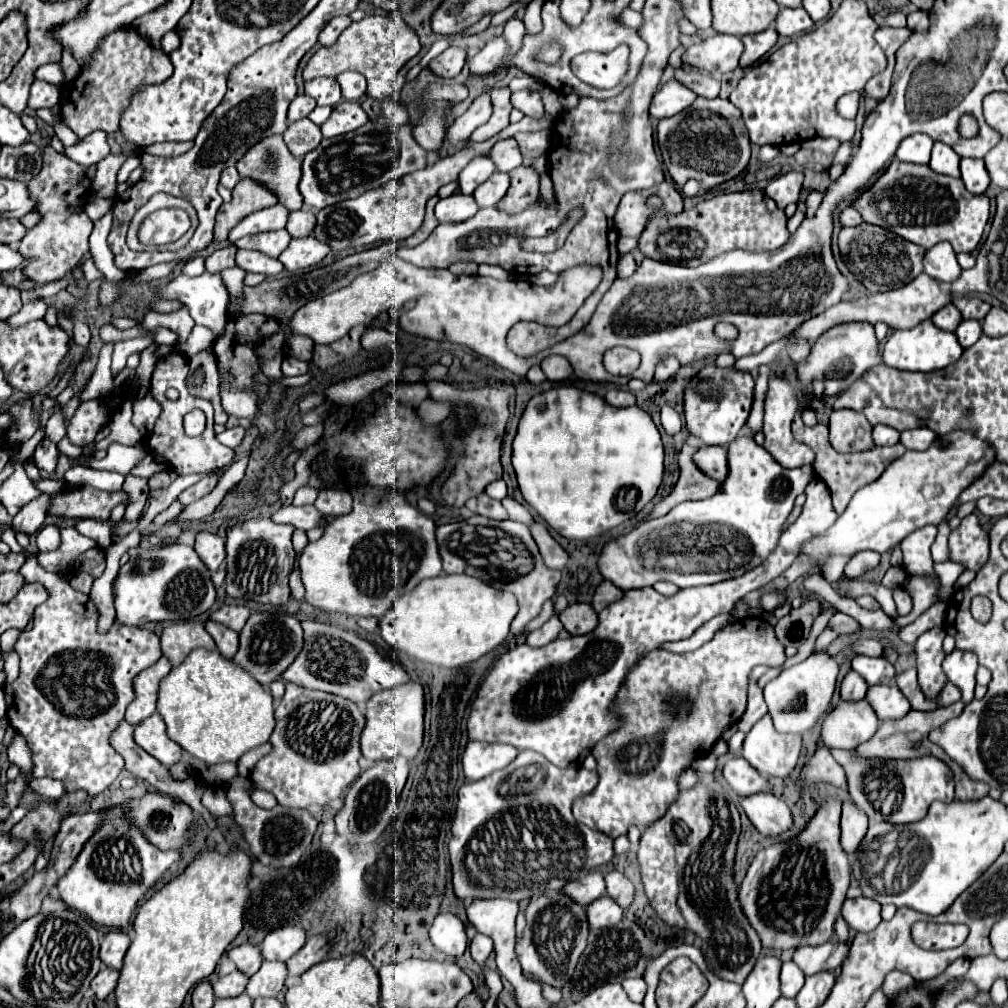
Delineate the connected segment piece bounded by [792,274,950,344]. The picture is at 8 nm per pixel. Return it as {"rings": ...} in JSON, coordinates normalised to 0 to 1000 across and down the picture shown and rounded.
{"rings":[[[913,272],[911,278],[905,278],[905,282],[899,282],[897,286],[875,290],[875,292],[863,292],[863,294],[851,296],[847,300],[833,300],[827,306],[821,306],[817,312],[796,319],[786,329],[786,337],[800,335],[804,341],[808,341],[821,325],[827,325],[827,323],[839,321],[839,319],[861,319],[861,321],[877,319],[883,325],[905,325],[909,321],[917,319],[919,315],[923,315],[929,308],[933,308],[940,300],[942,300],[942,290],[935,288],[933,282],[929,278],[925,278],[923,274]]]}

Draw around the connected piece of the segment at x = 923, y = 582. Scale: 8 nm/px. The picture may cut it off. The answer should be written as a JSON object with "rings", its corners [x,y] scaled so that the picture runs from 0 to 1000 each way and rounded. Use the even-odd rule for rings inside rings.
{"rings":[[[905,571],[899,579],[899,585],[907,597],[907,603],[905,607],[898,612],[891,612],[887,614],[889,621],[897,622],[907,615],[911,609],[915,609],[917,605],[921,605],[925,599],[927,599],[927,591],[929,591],[929,585],[931,585],[931,577],[927,577],[925,573],[911,573],[911,571]]]}

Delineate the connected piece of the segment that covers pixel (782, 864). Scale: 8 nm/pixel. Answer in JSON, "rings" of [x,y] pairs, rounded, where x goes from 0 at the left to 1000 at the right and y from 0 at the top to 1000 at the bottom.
{"rings":[[[819,790],[810,808],[804,812],[800,821],[792,829],[780,835],[760,839],[748,849],[740,871],[734,877],[734,895],[746,921],[758,935],[758,940],[780,942],[794,940],[800,937],[810,938],[825,931],[827,915],[833,907],[835,895],[839,893],[839,883],[843,879],[843,855],[839,845],[835,845],[833,837],[833,800],[833,792]]]}

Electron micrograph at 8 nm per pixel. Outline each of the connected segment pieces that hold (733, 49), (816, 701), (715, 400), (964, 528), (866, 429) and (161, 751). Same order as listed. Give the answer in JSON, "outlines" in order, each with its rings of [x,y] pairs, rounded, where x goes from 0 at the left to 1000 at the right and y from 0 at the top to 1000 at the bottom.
{"outlines":[[[[708,34],[696,40],[694,44],[685,46],[679,52],[677,62],[694,65],[702,71],[718,73],[718,71],[726,71],[732,67],[736,52],[738,52],[738,44],[732,36]]],[[[806,647],[798,657],[788,659],[772,673],[758,681],[758,694],[762,698],[762,708],[766,710],[768,722],[778,728],[798,728],[804,724],[812,712],[823,702],[823,694],[829,683],[831,659],[819,647]]],[[[700,363],[688,377],[683,379],[679,387],[679,411],[685,431],[696,437],[696,440],[722,442],[730,437],[734,425],[740,421],[748,395],[748,377],[742,369],[732,369],[724,365]]],[[[962,510],[942,530],[942,554],[962,565],[970,565],[980,556],[980,530],[972,524],[970,512]]],[[[827,407],[823,411],[823,440],[829,448],[857,448],[865,440],[863,419],[847,407]]],[[[159,708],[149,710],[133,724],[133,734],[163,760],[173,760],[181,752],[181,742],[165,730],[165,718]]]]}

